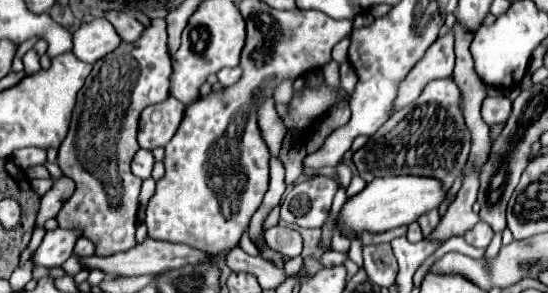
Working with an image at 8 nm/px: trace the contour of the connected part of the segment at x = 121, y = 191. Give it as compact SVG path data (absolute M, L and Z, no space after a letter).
M155 18L151 28L143 32L143 36L135 44L121 42L121 48L99 60L91 74L85 80L77 96L77 104L71 118L71 128L67 138L59 148L57 164L65 176L75 182L73 196L63 204L61 212L57 214L57 222L65 230L79 230L81 236L89 238L95 244L97 256L111 256L117 252L125 252L135 246L135 228L137 228L137 196L141 190L141 178L133 176L131 160L139 150L137 144L137 122L143 108L149 104L163 102L169 96L171 84L171 56L167 50L167 30L165 20Z

